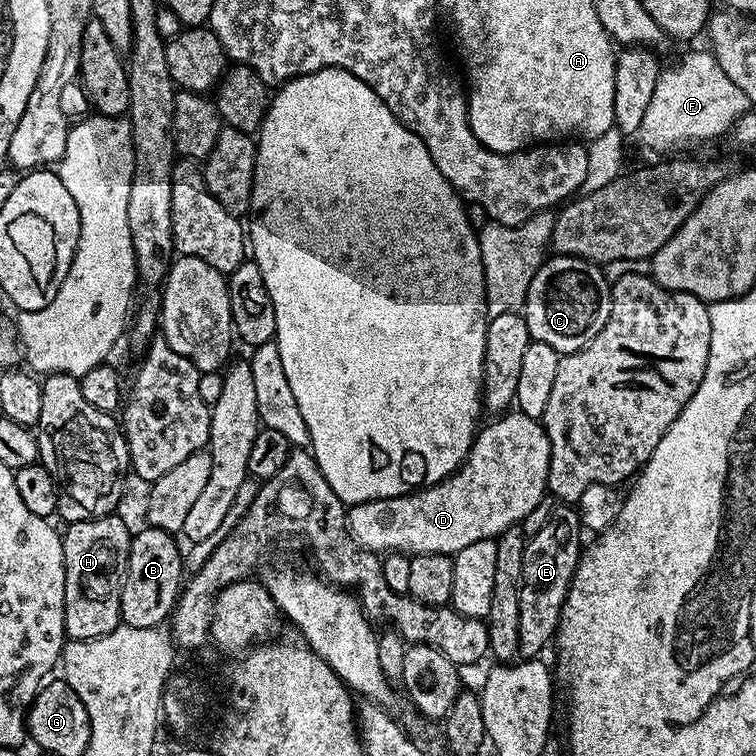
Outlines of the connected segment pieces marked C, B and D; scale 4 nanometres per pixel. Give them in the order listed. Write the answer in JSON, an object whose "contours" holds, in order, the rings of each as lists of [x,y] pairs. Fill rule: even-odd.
{"contours":[[[[553,255],[534,274],[530,282],[528,296],[524,300],[522,314],[533,340],[546,342],[554,351],[561,354],[582,350],[606,326],[612,305],[612,284],[604,277],[605,269],[591,260],[580,260],[576,256]]],[[[144,526],[133,535],[120,599],[120,618],[127,627],[159,628],[171,617],[186,576],[176,540],[173,533],[151,526]]],[[[509,410],[493,424],[485,423],[477,431],[468,457],[459,470],[442,482],[417,487],[405,496],[371,500],[351,505],[347,509],[348,532],[366,550],[377,554],[442,554],[455,557],[474,542],[495,540],[508,528],[517,527],[540,503],[548,492],[548,467],[550,466],[550,442],[540,420],[530,418],[519,410]]]]}

